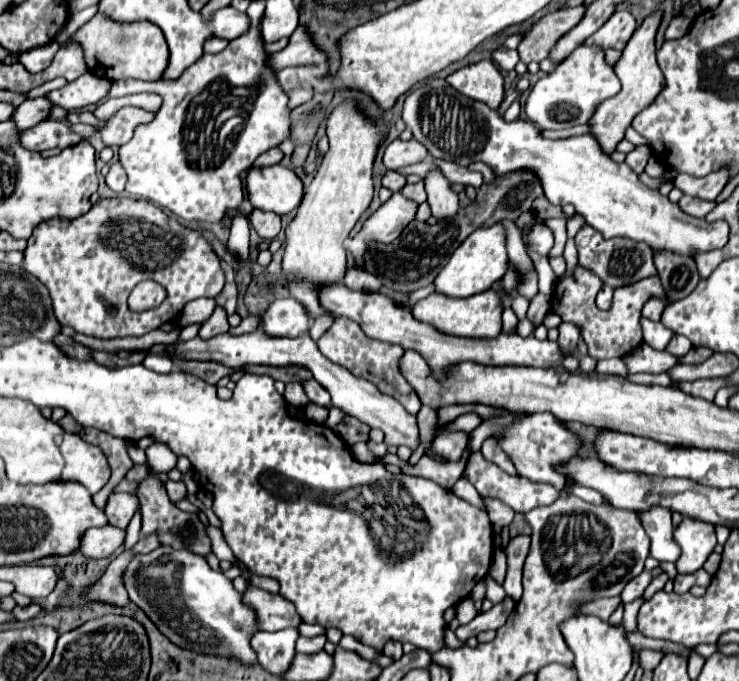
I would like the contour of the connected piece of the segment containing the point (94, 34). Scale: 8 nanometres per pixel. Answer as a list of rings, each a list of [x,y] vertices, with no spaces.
[[[96,13],[86,25],[82,25],[76,33],[76,37],[68,39],[82,43],[84,55],[86,55],[86,65],[90,73],[94,73],[94,63],[100,67],[102,75],[106,79],[124,79],[124,77],[134,77],[142,81],[158,81],[162,79],[166,67],[168,67],[168,43],[164,39],[164,33],[160,27],[140,21],[140,23],[130,23],[130,25],[120,25],[116,21],[108,21],[100,13]]]

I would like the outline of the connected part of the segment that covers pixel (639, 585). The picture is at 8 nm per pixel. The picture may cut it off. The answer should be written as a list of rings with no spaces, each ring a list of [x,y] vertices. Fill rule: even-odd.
[[[642,571],[638,577],[634,577],[634,579],[624,587],[624,591],[622,591],[622,595],[620,595],[622,601],[624,601],[624,603],[630,603],[630,601],[642,597],[642,593],[644,593],[646,587],[650,585],[650,581],[652,581],[652,575],[650,575],[648,571]]]

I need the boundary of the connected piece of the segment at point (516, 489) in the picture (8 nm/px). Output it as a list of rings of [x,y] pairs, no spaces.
[[[480,451],[472,453],[466,467],[464,467],[464,473],[462,477],[466,477],[482,497],[492,497],[492,499],[500,499],[504,505],[512,507],[516,513],[528,513],[536,507],[544,507],[548,503],[554,503],[558,499],[558,491],[552,487],[552,485],[546,485],[546,483],[532,483],[530,479],[524,479],[520,475],[508,475],[504,473],[498,465],[490,463],[488,459],[484,459],[484,455]]]

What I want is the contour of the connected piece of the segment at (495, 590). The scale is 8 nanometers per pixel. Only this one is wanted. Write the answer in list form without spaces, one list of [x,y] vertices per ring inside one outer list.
[[[487,574],[485,577],[486,582],[486,597],[492,601],[492,603],[498,604],[506,597],[506,593],[502,585],[496,583],[492,577]]]

